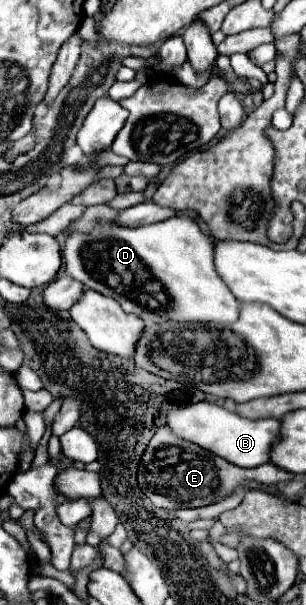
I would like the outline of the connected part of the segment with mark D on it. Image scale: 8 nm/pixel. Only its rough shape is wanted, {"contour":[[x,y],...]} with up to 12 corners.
{"contour":[[185,216],[69,232],[65,272],[145,324],[239,302]]}

